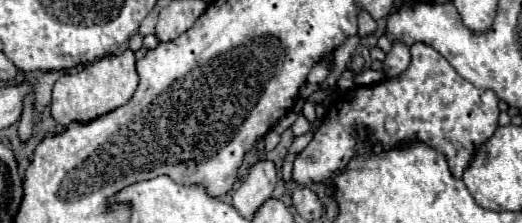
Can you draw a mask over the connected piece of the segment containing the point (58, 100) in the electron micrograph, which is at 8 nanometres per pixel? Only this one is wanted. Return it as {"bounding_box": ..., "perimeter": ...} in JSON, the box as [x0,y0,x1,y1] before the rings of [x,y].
{"bounding_box":[51,49,139,127],"perimeter":[[[125,49],[123,53],[117,55],[107,55],[87,65],[79,73],[65,73],[57,79],[53,87],[51,115],[61,127],[67,127],[73,121],[81,121],[81,123],[91,121],[103,113],[109,113],[115,107],[125,105],[135,93],[137,83],[139,77],[135,71],[135,53],[131,49]]]}

